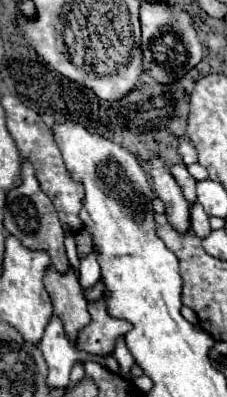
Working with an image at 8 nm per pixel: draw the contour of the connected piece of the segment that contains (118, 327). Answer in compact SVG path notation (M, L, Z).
M102 299L88 303L88 313L92 321L84 329L80 329L74 345L90 355L106 357L114 351L118 339L132 329L132 325L122 319L112 319Z

